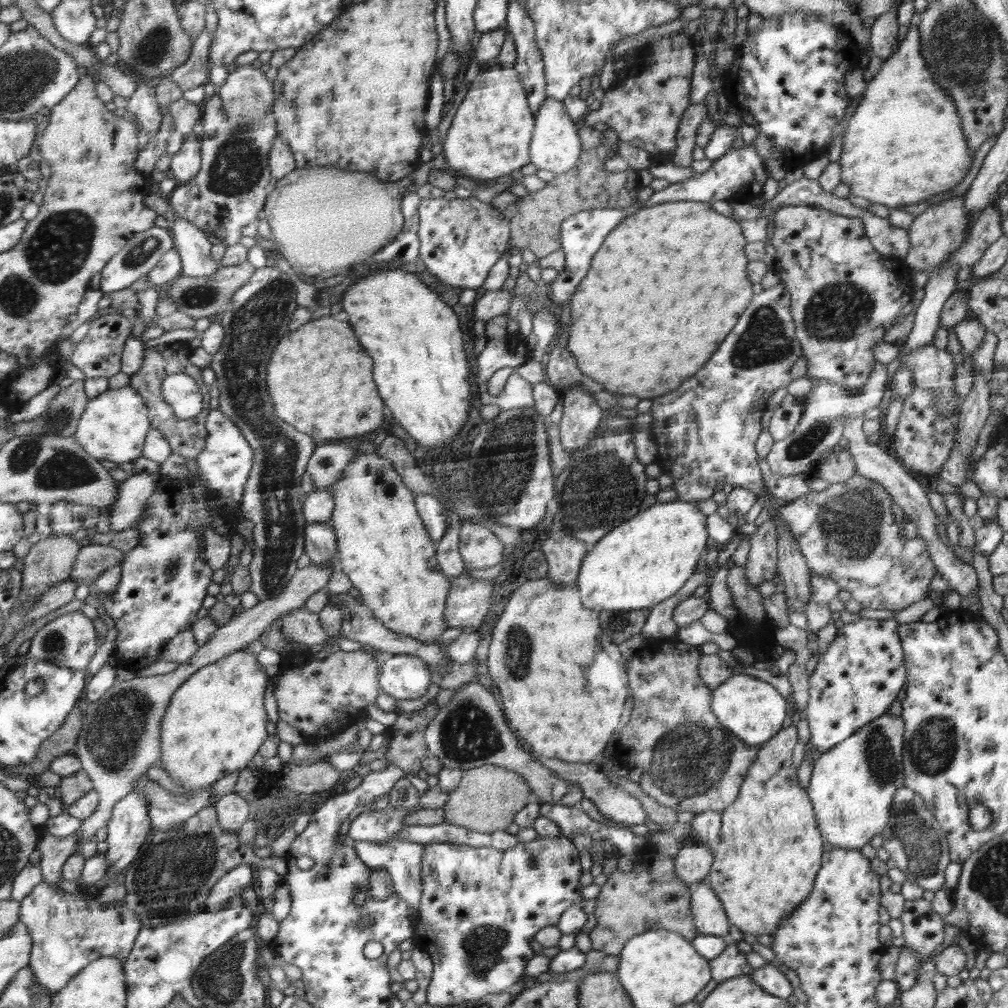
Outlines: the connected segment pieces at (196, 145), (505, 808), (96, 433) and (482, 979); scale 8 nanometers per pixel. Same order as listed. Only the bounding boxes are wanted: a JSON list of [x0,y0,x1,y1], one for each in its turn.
[[172,132,203,184],[442,764,534,834],[76,385,153,464],[412,836,582,1007]]

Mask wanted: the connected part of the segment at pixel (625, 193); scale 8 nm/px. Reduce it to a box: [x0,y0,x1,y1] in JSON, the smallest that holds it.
[491,127,638,258]

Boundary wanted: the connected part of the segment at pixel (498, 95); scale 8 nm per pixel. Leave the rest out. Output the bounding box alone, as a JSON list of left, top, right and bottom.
[442,62,534,180]

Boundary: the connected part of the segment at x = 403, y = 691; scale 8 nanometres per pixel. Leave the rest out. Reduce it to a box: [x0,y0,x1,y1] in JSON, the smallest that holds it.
[380,654,433,699]

